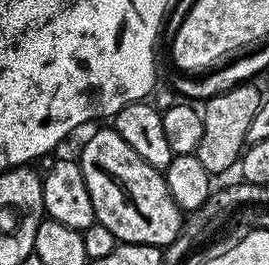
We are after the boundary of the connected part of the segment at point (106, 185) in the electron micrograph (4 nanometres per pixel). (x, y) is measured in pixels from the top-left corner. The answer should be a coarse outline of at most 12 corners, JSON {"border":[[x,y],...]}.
{"border":[[113,127],[76,156],[97,223],[165,249],[184,213]]}

